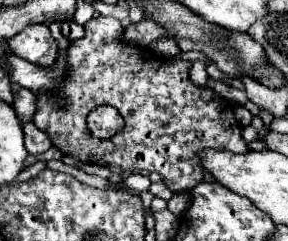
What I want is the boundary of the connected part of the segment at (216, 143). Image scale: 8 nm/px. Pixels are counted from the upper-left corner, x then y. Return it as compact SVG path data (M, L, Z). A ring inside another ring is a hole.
M94 17L86 25L86 35L72 41L68 47L66 79L64 83L48 93L36 93L36 115L34 125L44 131L52 145L56 145L64 155L74 157L82 163L96 163L102 167L116 165L122 171L156 171L164 177L170 191L190 191L203 181L214 183L214 177L202 167L200 151L206 149L228 149L234 153L248 153L248 143L242 139L242 127L234 115L234 105L220 97L212 87L198 87L190 81L192 61L178 57L158 57L144 47L132 47L122 39L122 25L114 17ZM96 105L112 105L120 111L126 121L122 133L112 139L94 139L86 129L86 113Z

